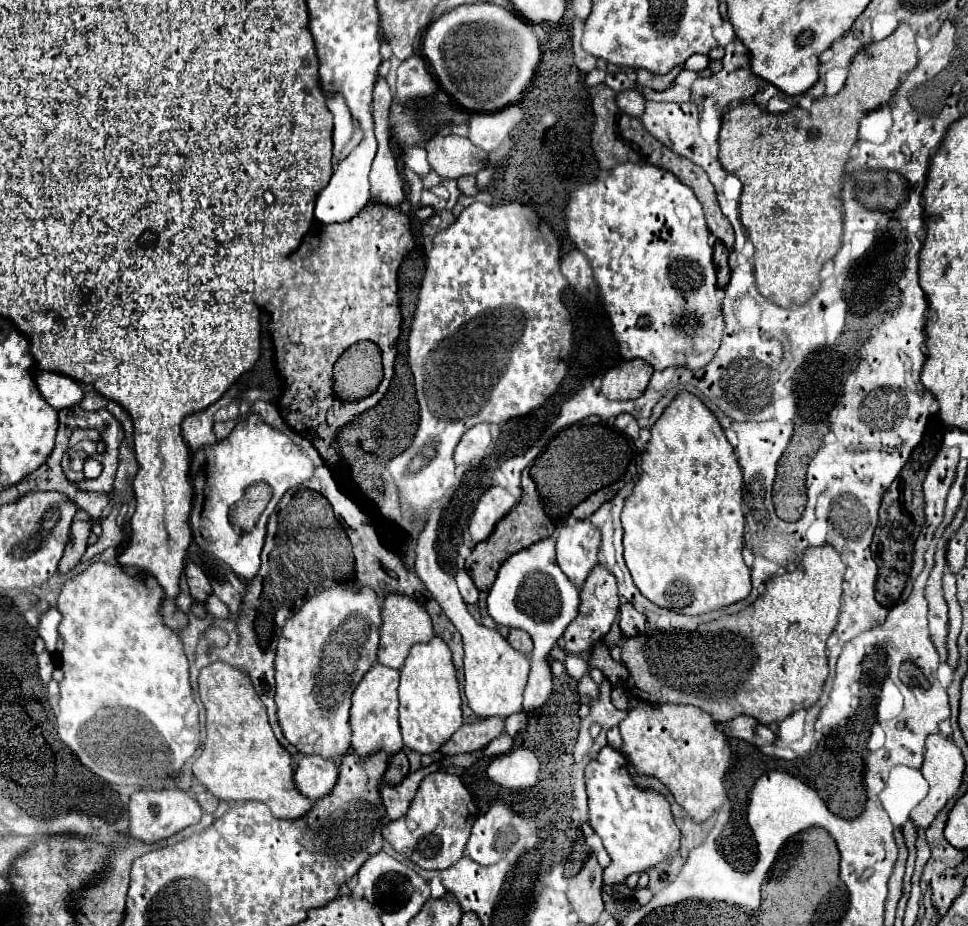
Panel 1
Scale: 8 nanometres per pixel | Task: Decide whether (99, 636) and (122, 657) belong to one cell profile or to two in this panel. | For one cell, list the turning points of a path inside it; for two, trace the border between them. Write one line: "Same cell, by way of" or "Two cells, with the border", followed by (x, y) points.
Same cell, by way of (108, 649)

